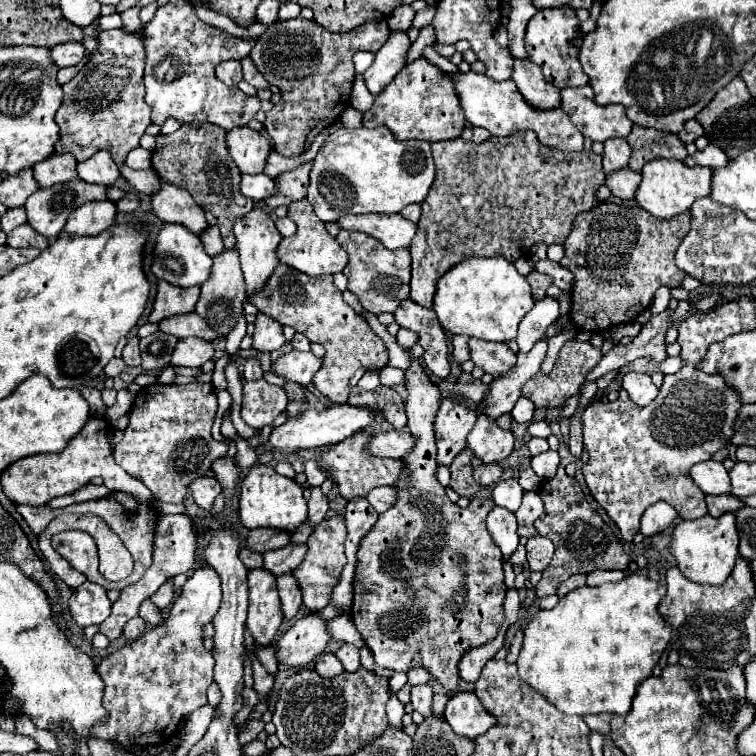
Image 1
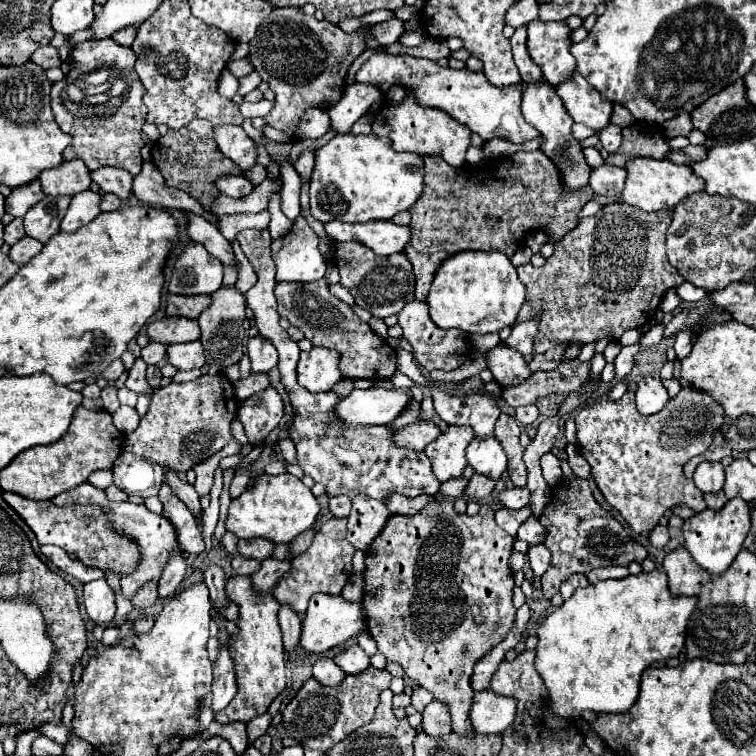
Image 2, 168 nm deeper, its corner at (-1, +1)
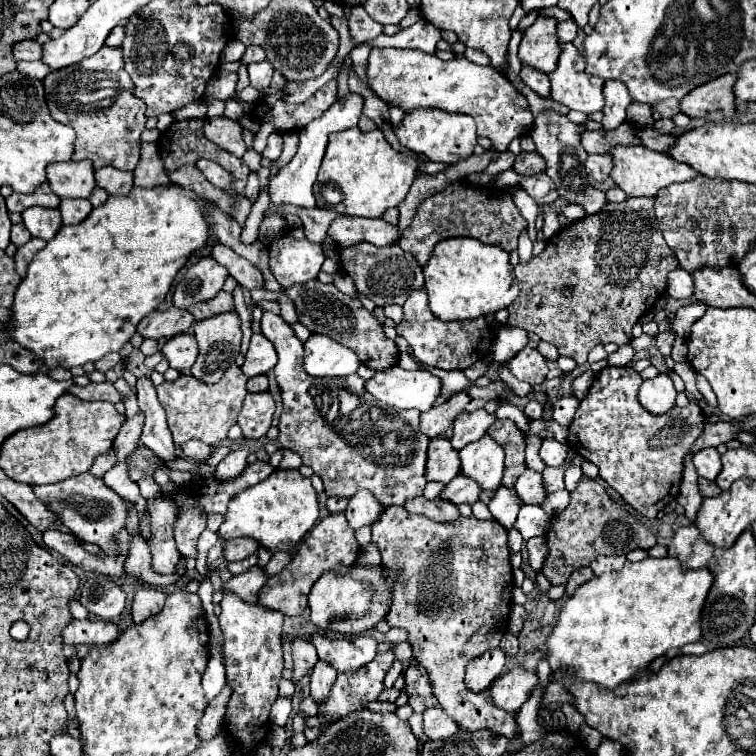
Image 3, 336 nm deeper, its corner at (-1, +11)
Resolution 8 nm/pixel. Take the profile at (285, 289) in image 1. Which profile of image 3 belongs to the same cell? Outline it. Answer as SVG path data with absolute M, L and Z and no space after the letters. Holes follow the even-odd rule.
M318 279L308 281L306 285L292 285L284 293L292 299L294 307L298 309L300 323L306 329L310 329L312 333L328 335L334 341L342 343L344 347L352 349L362 363L370 361L370 365L368 365L370 369L384 371L384 369L396 365L398 355L400 355L396 343L392 339L386 339L382 325L376 321L374 315L370 315L366 309L362 309L362 303L358 299L350 299L348 295L340 293L332 283L326 285L326 283L320 283Z

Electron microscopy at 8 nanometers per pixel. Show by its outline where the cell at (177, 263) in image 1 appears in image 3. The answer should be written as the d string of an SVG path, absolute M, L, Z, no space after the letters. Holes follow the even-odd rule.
M204 255L192 267L186 269L182 281L174 289L174 305L186 309L198 301L212 299L228 277L226 267L218 265L214 257Z

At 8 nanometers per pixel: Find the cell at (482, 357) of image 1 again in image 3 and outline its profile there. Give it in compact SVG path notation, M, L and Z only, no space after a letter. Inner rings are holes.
M524 347L522 351L518 351L518 355L514 355L506 363L506 367L512 371L512 375L530 385L540 385L548 373L546 359L532 347Z

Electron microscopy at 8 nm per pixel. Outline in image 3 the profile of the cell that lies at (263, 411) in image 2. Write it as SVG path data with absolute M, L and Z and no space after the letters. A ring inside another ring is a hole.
M248 393L244 399L244 407L238 415L238 425L246 439L260 439L268 433L272 425L272 415L276 409L276 401L266 393Z

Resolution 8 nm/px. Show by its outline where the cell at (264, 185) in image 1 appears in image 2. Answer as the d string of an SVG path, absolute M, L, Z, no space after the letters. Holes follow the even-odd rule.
M222 175L216 179L216 189L228 197L246 197L254 185L244 175Z

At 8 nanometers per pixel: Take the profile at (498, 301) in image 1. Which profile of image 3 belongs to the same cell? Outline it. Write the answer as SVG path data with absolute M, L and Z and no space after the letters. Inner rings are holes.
M458 237L440 241L424 267L424 287L430 297L430 309L442 321L478 319L506 309L518 297L518 285L512 269L514 267L504 249L486 245L478 239Z

